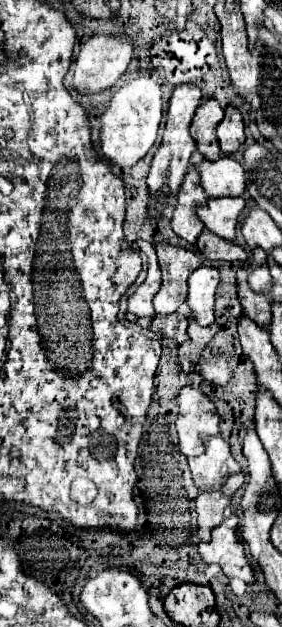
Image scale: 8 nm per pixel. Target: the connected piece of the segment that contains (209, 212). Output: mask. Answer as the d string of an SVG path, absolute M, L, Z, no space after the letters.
M211 197L207 205L197 207L197 217L209 231L233 241L237 217L243 211L243 207L245 207L243 197L219 197L219 199Z

